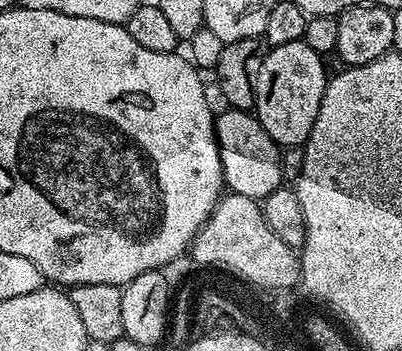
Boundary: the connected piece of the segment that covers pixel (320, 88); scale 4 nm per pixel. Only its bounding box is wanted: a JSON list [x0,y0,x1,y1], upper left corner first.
[253,39,328,149]

